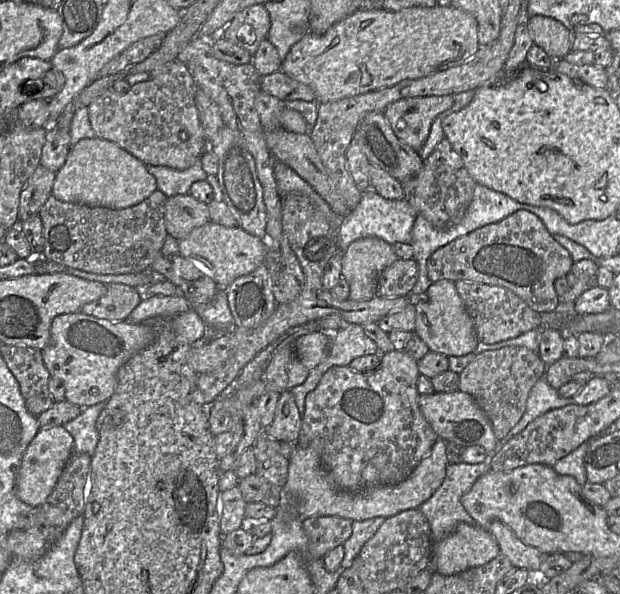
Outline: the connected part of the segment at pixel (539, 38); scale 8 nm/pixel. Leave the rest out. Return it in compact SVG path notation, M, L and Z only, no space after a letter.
M529 16L528 28L534 44L556 60L563 59L572 51L574 31L560 21L543 16Z

